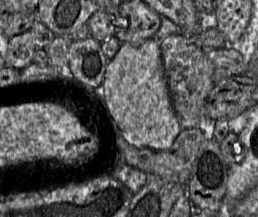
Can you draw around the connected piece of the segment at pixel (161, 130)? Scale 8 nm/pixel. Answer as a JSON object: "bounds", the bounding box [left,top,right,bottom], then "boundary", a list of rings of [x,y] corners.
{"bounds":[100,38,183,151],"boundary":[[[152,38],[138,46],[121,43],[114,58],[106,65],[100,97],[116,131],[138,148],[154,151],[169,149],[183,130],[167,86],[160,44]]]}

